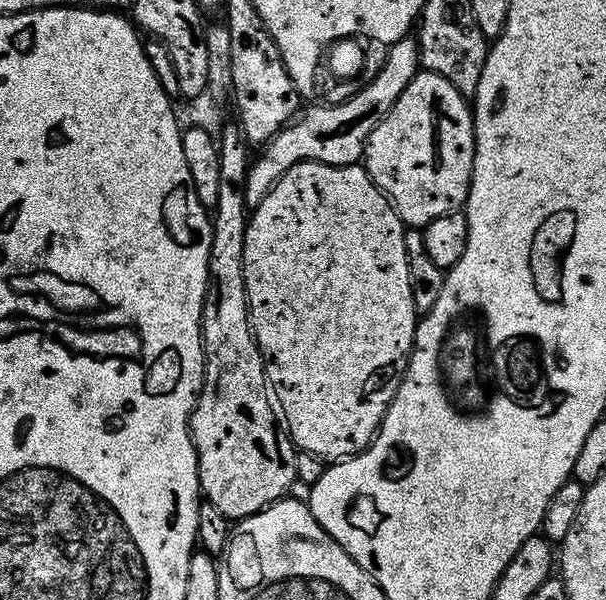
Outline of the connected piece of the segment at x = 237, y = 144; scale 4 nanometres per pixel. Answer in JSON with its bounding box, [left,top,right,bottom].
[191,122,297,522]

